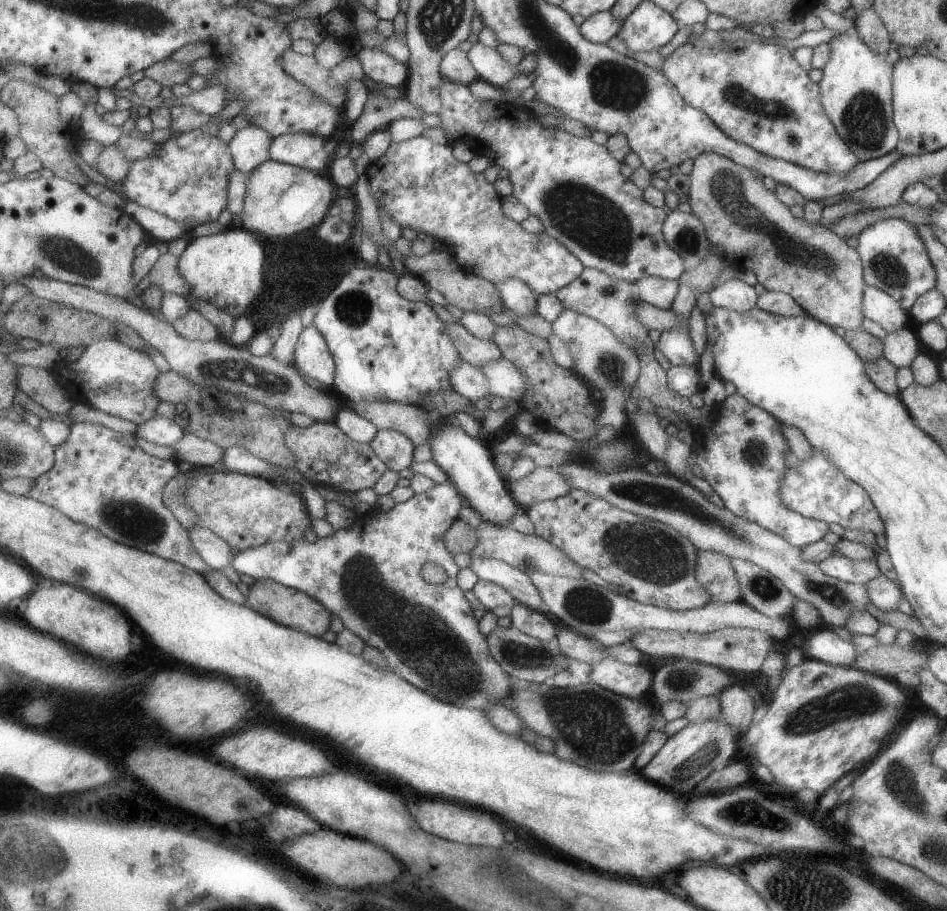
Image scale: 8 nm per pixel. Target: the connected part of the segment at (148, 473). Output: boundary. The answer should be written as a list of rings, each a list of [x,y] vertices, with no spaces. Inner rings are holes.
[[[78,422],[71,425],[71,434],[63,441],[63,444],[56,446],[56,462],[53,468],[34,480],[30,496],[58,508],[77,522],[105,532],[105,536],[109,536],[111,540],[153,552],[207,576],[213,570],[212,566],[195,548],[190,535],[191,530],[177,520],[175,513],[164,501],[167,483],[180,473],[179,461],[173,457],[159,459],[150,456],[141,446],[137,446],[136,435],[136,432],[121,433],[97,423]]]

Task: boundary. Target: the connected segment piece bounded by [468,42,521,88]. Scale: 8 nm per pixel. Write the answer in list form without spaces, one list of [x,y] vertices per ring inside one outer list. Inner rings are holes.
[[[480,42],[469,49],[469,60],[479,72],[481,79],[497,87],[506,88],[508,82],[521,74],[519,64],[513,66],[507,62],[499,49],[487,48]]]

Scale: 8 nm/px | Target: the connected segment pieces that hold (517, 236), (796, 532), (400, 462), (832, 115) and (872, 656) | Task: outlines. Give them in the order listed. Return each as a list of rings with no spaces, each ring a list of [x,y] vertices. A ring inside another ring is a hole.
[[[419,136],[407,142],[394,142],[387,154],[377,162],[371,162],[367,175],[371,180],[373,196],[381,209],[395,221],[399,227],[411,228],[416,232],[432,235],[435,241],[445,242],[463,271],[477,274],[490,282],[499,282],[507,278],[517,278],[529,284],[538,295],[557,293],[577,279],[584,266],[559,240],[549,234],[529,233],[521,223],[505,216],[495,184],[487,180],[485,174],[475,174],[469,163],[463,164],[453,154],[454,145],[441,146],[427,136]]]
[[[733,392],[718,406],[692,417],[691,448],[695,466],[701,470],[701,479],[721,498],[726,510],[781,536],[796,548],[823,539],[828,531],[825,522],[803,517],[785,508],[777,496],[788,448],[773,416]]]
[[[391,429],[378,430],[375,438],[371,440],[375,452],[381,457],[390,470],[399,471],[411,468],[415,462],[414,452],[416,444],[409,435]]]
[[[854,31],[837,33],[828,46],[829,60],[818,83],[826,117],[860,162],[887,155],[898,142],[898,132],[891,121],[893,64],[865,46]]]
[[[892,645],[875,646],[865,650],[857,650],[852,667],[869,674],[886,679],[895,678],[900,671],[917,673],[925,669],[928,652],[912,652],[909,649],[898,649]]]

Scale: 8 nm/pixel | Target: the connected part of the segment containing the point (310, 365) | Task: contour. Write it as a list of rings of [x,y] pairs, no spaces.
[[[314,324],[304,328],[296,347],[294,365],[305,376],[329,388],[336,383],[336,361],[325,336]]]

